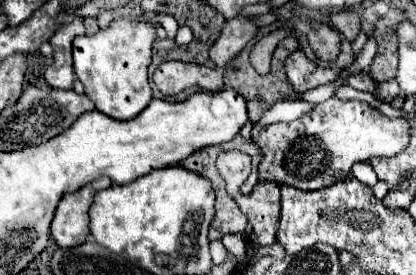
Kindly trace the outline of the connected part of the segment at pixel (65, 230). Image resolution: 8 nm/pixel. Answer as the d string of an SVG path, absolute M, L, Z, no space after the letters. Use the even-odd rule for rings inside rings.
M96 181L90 186L80 188L74 194L66 194L58 208L50 225L51 236L60 248L74 248L78 244L84 244L88 238L88 208L94 202L96 196Z

